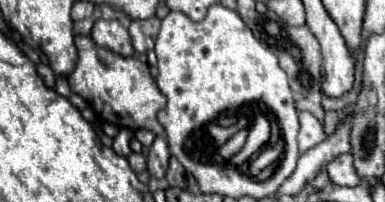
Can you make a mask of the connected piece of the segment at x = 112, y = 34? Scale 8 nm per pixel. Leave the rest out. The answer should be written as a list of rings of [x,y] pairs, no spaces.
[[[100,18],[92,28],[92,40],[98,46],[108,48],[120,56],[134,56],[128,28],[122,26],[118,20],[102,20]]]

